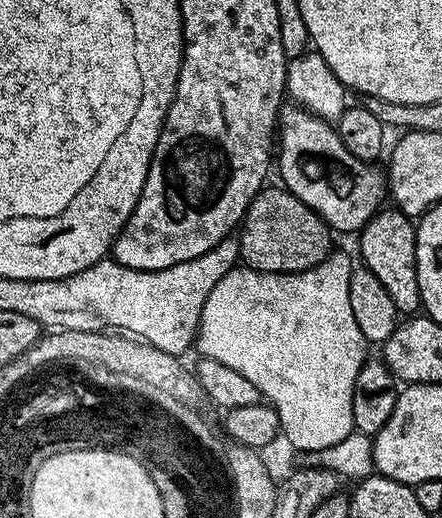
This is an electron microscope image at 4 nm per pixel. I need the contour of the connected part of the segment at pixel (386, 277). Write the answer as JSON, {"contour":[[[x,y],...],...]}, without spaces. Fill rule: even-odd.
{"contour":[[[389,206],[389,209],[387,208],[378,211],[377,215],[364,228],[360,229],[360,263],[364,267],[369,268],[371,274],[375,274],[375,278],[379,278],[379,282],[383,282],[383,286],[387,286],[387,294],[391,294],[398,313],[413,314],[421,308],[421,291],[417,285],[417,266],[415,263],[417,255],[417,230],[414,221],[410,217],[404,216],[403,213],[397,211],[396,207]]]}

